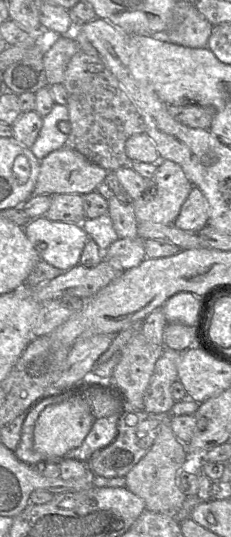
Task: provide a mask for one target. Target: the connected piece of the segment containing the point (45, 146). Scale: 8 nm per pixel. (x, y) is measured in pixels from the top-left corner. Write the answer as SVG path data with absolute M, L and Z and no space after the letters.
M54 104L49 114L43 117L42 128L30 148L34 156L41 160L49 153L64 147L68 135L60 132L57 125L60 121L69 121L66 105Z

